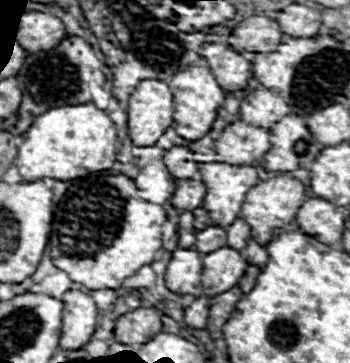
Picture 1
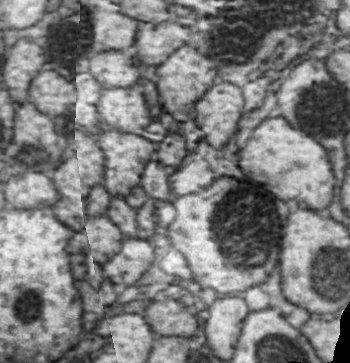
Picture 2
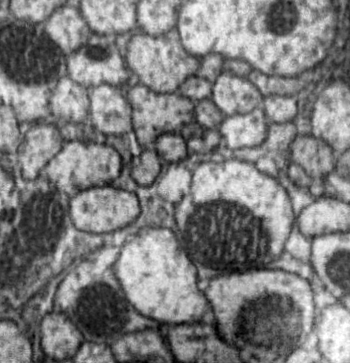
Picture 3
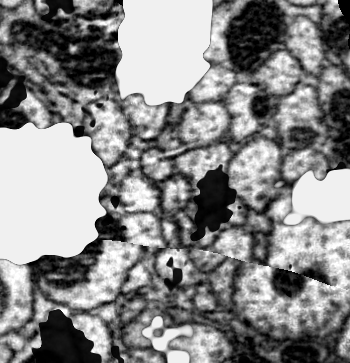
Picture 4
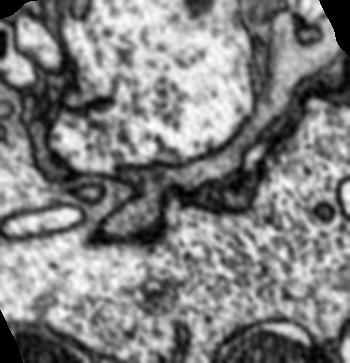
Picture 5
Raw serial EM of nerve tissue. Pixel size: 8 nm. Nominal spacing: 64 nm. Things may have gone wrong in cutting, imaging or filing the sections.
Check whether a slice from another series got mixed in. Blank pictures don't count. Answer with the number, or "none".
5

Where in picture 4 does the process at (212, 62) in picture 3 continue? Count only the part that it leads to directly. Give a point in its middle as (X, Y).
(256, 221)

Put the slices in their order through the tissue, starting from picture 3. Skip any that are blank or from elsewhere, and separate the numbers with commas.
3, 1, 4, 2

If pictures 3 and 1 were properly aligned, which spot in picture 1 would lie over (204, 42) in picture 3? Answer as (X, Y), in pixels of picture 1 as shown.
(282, 254)

